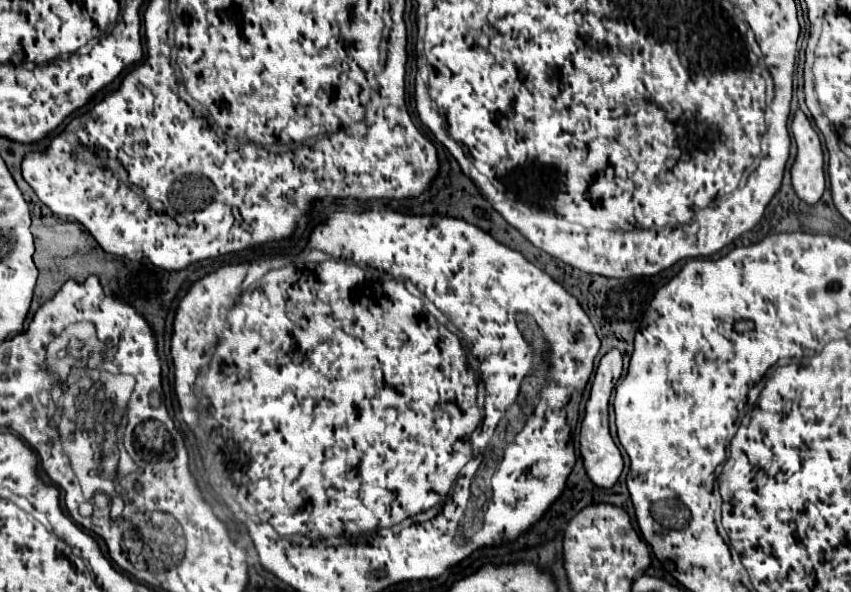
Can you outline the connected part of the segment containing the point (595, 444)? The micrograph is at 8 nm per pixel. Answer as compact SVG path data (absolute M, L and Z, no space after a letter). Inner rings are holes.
M612 349L600 359L600 365L596 369L592 389L590 389L590 399L586 403L582 431L580 431L580 453L584 459L586 473L588 473L590 481L602 489L614 487L614 483L618 481L622 467L624 467L622 455L620 455L618 447L614 445L614 441L610 437L610 429L608 429L608 399L610 399L610 393L612 393L616 381L620 379L620 373L622 373L622 353L618 349Z

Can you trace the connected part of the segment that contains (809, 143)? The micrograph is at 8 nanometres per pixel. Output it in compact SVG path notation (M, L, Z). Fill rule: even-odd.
M798 111L792 119L792 133L798 145L796 161L792 165L792 185L796 195L814 205L820 201L824 193L824 153L820 145L820 137L808 117Z

